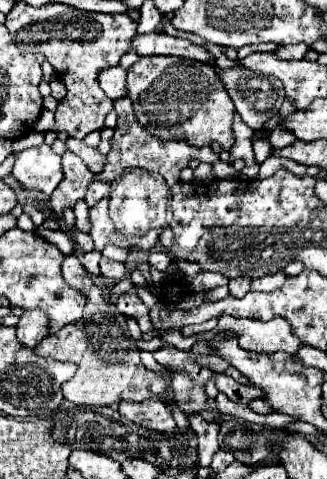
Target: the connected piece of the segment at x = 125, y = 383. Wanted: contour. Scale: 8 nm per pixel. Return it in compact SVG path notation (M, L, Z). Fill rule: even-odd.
M110 302L106 312L88 312L82 320L68 324L64 330L48 334L34 352L44 358L78 366L78 376L62 384L64 398L78 406L112 406L120 400L148 400L152 396L166 400L166 380L144 368L136 342L126 328L126 318Z

